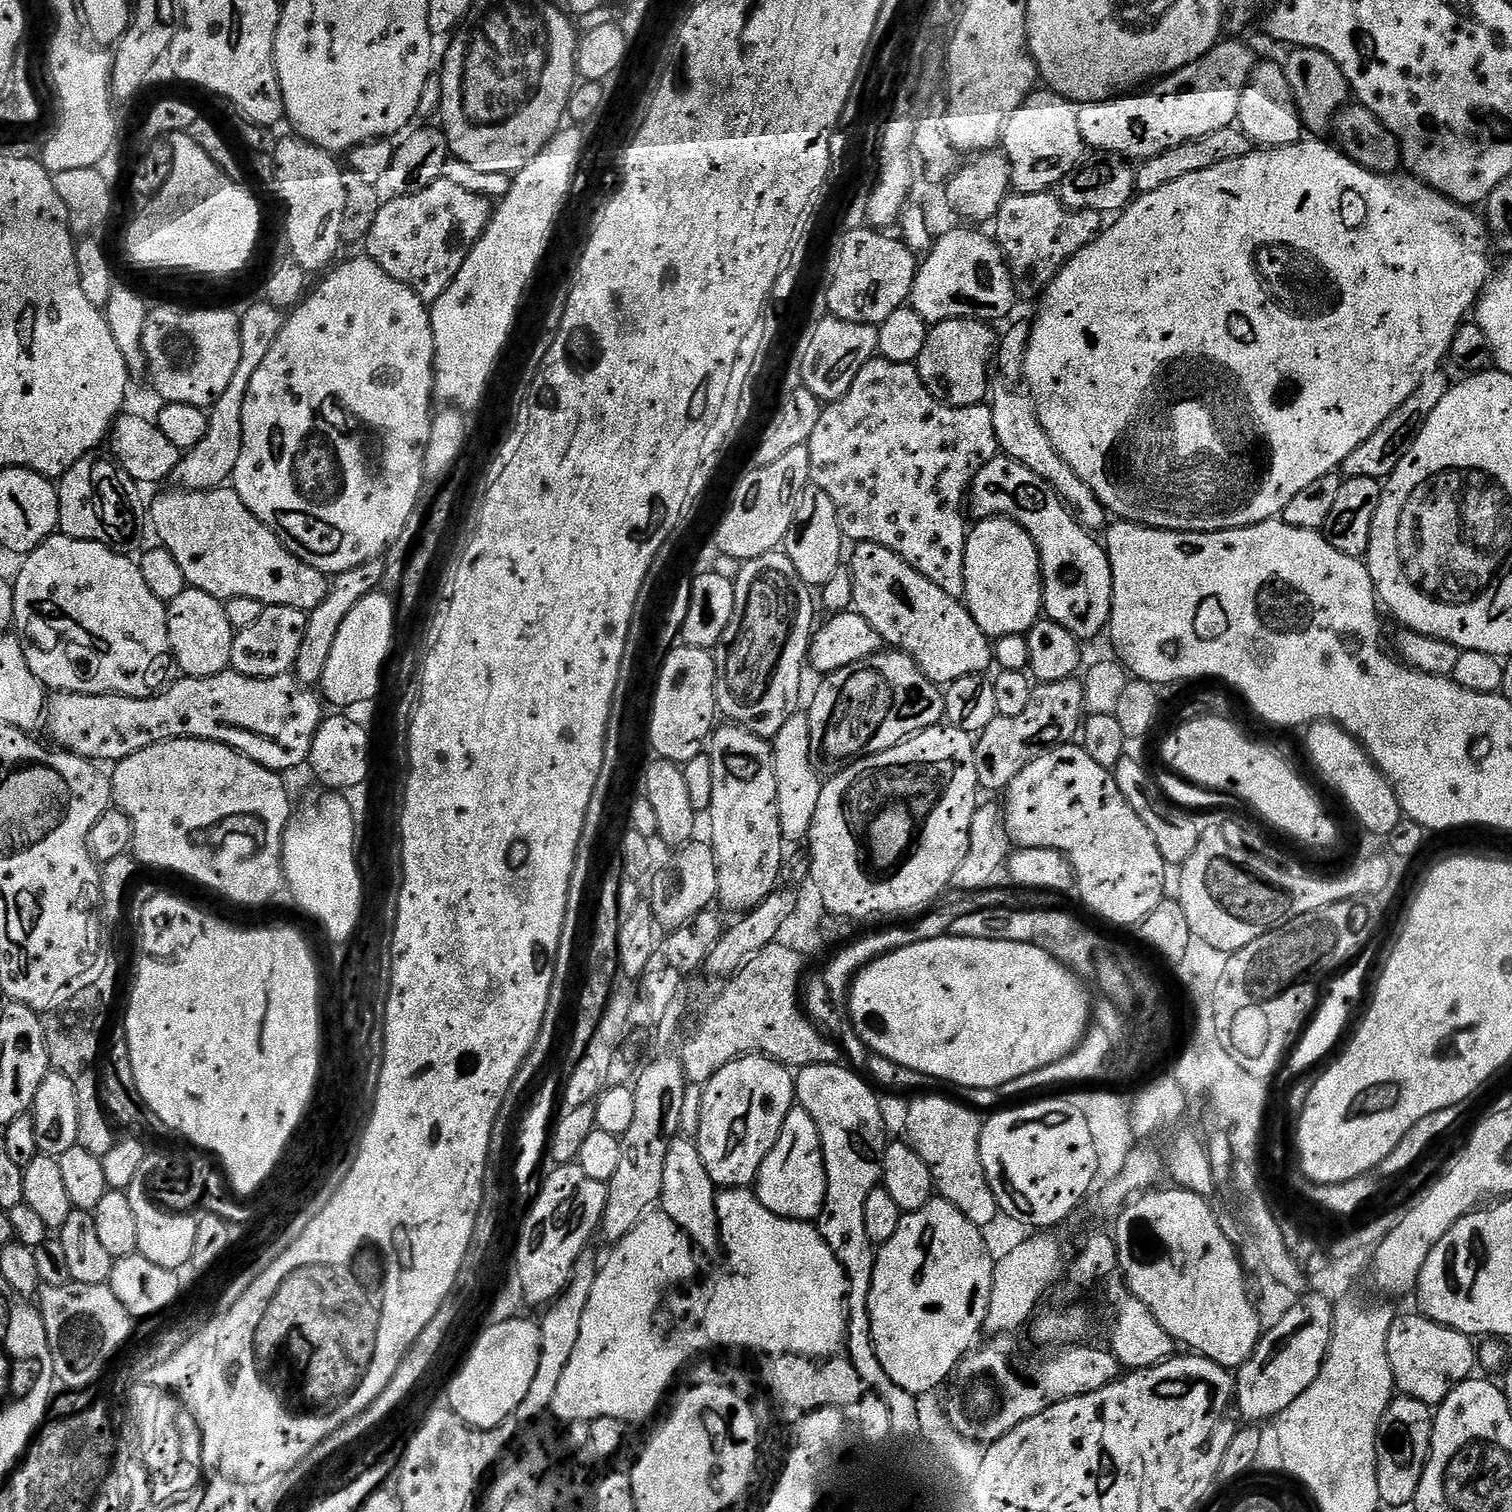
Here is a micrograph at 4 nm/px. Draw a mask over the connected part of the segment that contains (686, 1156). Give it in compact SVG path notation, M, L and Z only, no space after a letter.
M673 1139L666 1150L666 1166L662 1170L662 1194L659 1207L664 1215L673 1220L695 1247L716 1254L721 1251L718 1210L716 1209L716 1183L710 1178L700 1157L700 1149L695 1139Z

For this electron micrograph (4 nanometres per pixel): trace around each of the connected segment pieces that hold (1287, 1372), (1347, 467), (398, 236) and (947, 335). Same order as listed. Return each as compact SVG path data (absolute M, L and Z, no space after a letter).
M1301 1295L1282 1320L1261 1335L1252 1357L1234 1376L1234 1408L1240 1411L1244 1422L1256 1426L1261 1423L1259 1420L1271 1421L1318 1378L1332 1337L1333 1307L1327 1295Z
M1440 370L1430 373L1418 386L1418 390L1414 390L1414 394L1410 394L1410 398L1406 398L1406 402L1402 402L1402 406L1398 406L1398 410L1394 410L1394 414L1390 414L1390 418L1386 418L1386 422L1382 422L1382 426L1378 426L1378 430L1374 430L1374 434L1370 434L1366 442L1362 442L1362 446L1358 446L1358 450L1354 450L1350 458L1346 458L1342 466L1345 477L1374 478L1381 482L1388 479L1388 475L1396 469L1398 462L1406 458L1406 450L1414 446L1414 438L1420 432L1426 418L1434 414L1434 406L1438 406L1438 402L1442 402L1442 398L1448 393L1450 380L1442 373Z
M441 178L418 194L381 203L374 226L370 226L366 255L378 262L390 278L410 286L418 298L431 306L454 282L458 270L462 270L462 262L466 262L470 250L486 230L493 211L489 197L470 194L462 186Z
M957 318L954 320L947 320L941 324L934 324L929 327L928 337L926 338L926 346L922 346L922 354L917 358L915 366L920 371L920 377L922 382L926 386L926 390L930 390L930 394L936 399L943 402L943 404L949 404L955 408L965 408L966 406L974 406L975 404L983 404L989 399L990 396L990 379L988 380L988 364L990 368L990 361L994 356L994 349L998 343L997 333L992 333L993 325L985 322L980 318Z

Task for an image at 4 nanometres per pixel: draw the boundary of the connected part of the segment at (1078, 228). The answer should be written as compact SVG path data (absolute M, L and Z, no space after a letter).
M1052 190L1046 192L1013 191L1006 197L1002 206L998 206L998 214L994 221L994 227L996 227L994 239L1008 260L1008 269L1012 271L1012 281L1016 283L1017 293L1021 297L1033 296L1033 298L1043 294L1050 286L1050 282L1054 282L1058 270L1066 266L1066 262L1074 258L1074 254L1082 250L1082 246L1086 246L1094 237L1100 235L1102 231L1100 220L1102 220L1101 213L1094 210L1075 212L1072 208L1067 208L1059 195Z

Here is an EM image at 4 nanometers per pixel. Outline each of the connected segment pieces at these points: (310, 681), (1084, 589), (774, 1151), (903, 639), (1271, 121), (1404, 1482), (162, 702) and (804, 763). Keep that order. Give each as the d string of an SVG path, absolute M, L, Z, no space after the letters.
M383 559L371 560L362 566L354 566L354 570L335 573L334 579L328 585L326 598L322 598L319 606L308 613L306 638L302 642L302 650L298 654L294 669L295 675L305 685L319 685L320 679L324 677L326 658L330 658L330 649L334 646L334 638L338 638L338 630L342 630L342 622L346 622L350 610L354 610L354 606L358 606L358 602L362 602L366 594L375 592L381 587L384 563Z
M998 454L974 478L966 497L966 508L973 512L976 520L988 520L992 516L1004 516L1007 520L1018 522L1034 538L1034 546L1038 546L1040 555L1040 569L1044 579L1044 611L1043 615L1052 620L1058 626L1070 630L1076 639L1081 642L1092 640L1100 631L1109 627L1112 618L1112 564L1108 561L1108 549L1100 544L1093 533L1087 532L1070 514L1070 510L1050 490L1034 470L1022 466L1009 456Z
M793 1106L790 1110L778 1134L778 1142L774 1142L758 1170L754 1191L758 1202L776 1216L809 1222L819 1217L826 1194L824 1155L818 1126L804 1108Z
M857 543L852 552L850 569L853 580L854 610L878 630L881 641L889 649L899 650L907 654L935 684L947 686L958 678L978 676L987 673L993 667L992 644L990 637L980 629L978 622L969 614L967 607L960 600L950 598L946 590L934 586L930 578L918 574L914 566L910 566L894 550L886 550L886 546Z
M1257 63L1253 67L1248 85L1242 90L1242 102L1238 106L1236 119L1238 127L1251 138L1253 145L1260 148L1281 148L1301 140L1306 129L1300 120L1300 111L1290 90L1283 63Z
M1403 1394L1389 1404L1376 1435L1376 1465L1378 1466L1378 1494L1381 1505L1397 1510L1411 1505L1422 1482L1424 1467L1432 1445L1434 1412L1429 1405Z
M231 670L213 676L176 678L163 692L146 698L58 692L46 704L46 729L57 749L72 752L75 756L85 756L93 762L119 762L167 740L213 740L237 748L244 756L249 756L272 772L288 774L291 768L308 764L314 736L318 734L326 715L325 701L312 692L315 691L292 674L259 680Z
M797 710L778 730L778 734L771 737L772 761L774 762L774 778L778 782L778 822L782 826L782 834L789 845L803 845L810 834L810 826L814 822L814 810L818 810L818 794L822 794L824 785L822 783L821 773L818 771L810 754L810 722L803 711Z

